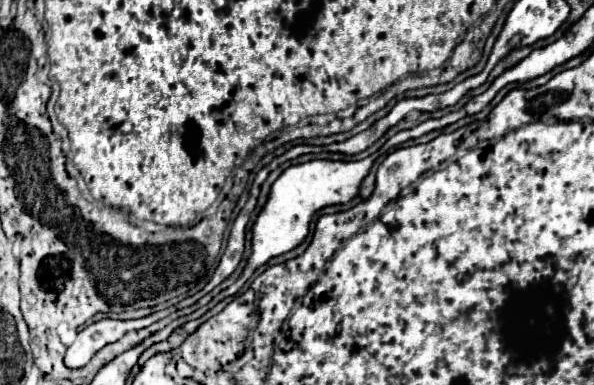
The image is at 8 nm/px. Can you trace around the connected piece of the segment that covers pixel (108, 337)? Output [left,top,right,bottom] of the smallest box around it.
[64,308,174,368]

